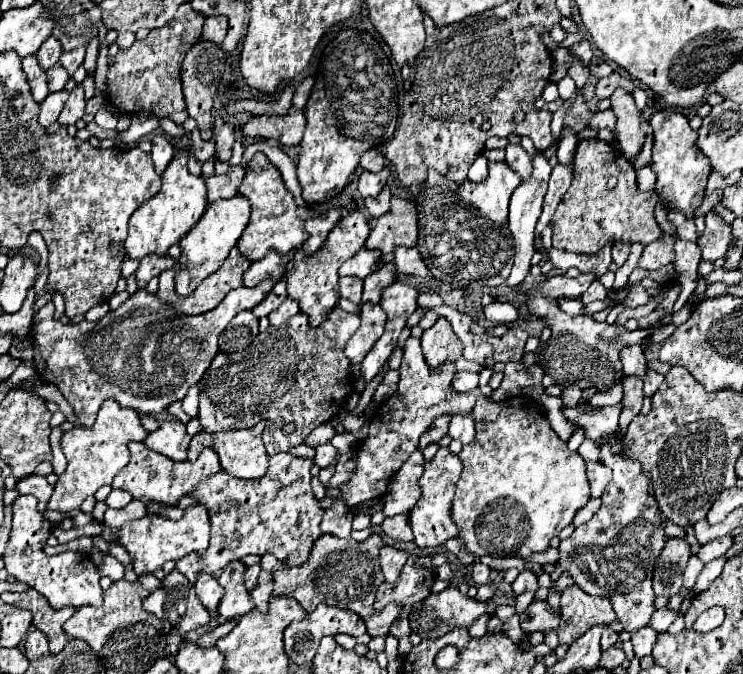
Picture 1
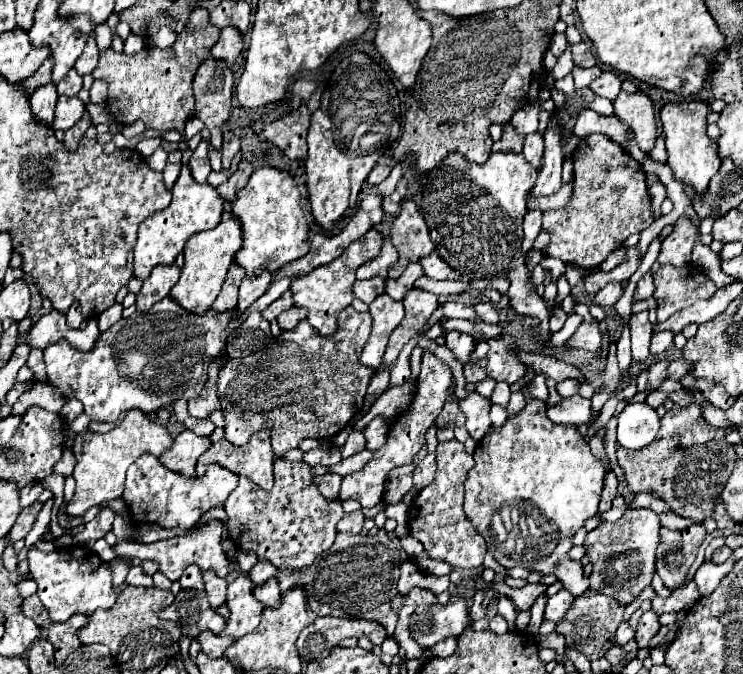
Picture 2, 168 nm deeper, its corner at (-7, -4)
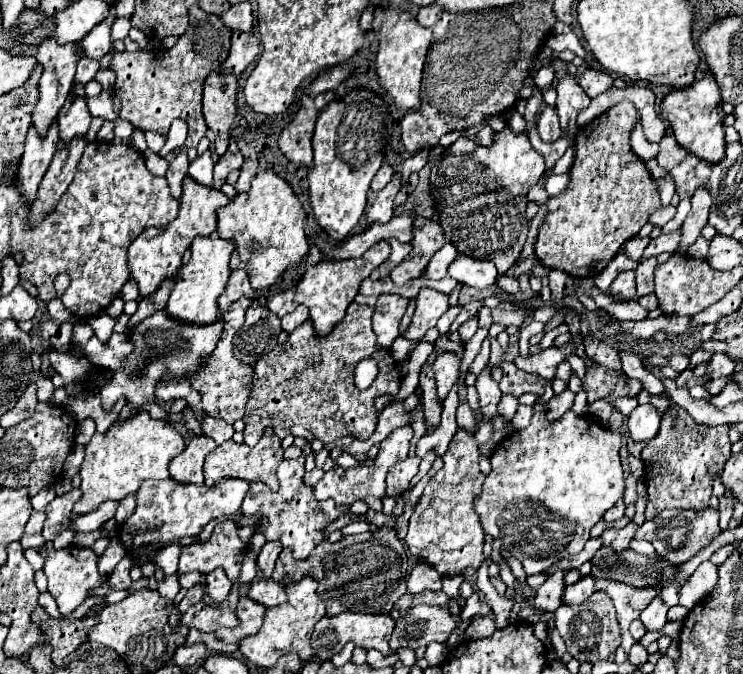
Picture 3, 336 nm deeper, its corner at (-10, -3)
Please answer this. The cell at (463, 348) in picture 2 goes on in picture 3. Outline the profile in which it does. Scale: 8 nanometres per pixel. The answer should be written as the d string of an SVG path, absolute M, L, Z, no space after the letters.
M472 317L472 319L470 319L470 321L466 321L464 325L460 325L458 333L460 333L460 337L462 337L462 343L470 341L470 339L472 339L472 335L476 333L476 329L478 329L478 317Z

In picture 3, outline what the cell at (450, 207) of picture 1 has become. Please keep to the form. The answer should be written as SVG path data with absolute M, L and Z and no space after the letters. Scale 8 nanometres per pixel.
M508 123L500 133L494 133L492 147L484 147L478 141L466 137L458 139L454 145L444 149L442 155L432 159L432 173L430 173L434 211L446 233L446 239L452 241L462 255L494 261L500 273L508 271L518 259L528 235L526 193L534 183L538 183L544 171L546 171L544 157L530 145L528 135L514 133Z

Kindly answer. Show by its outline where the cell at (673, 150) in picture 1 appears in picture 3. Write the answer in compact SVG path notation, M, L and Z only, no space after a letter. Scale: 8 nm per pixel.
M696 71L696 81L690 87L670 91L664 97L660 107L662 107L662 117L666 121L670 121L678 143L688 153L694 153L696 157L710 161L710 163L718 163L724 157L726 143L724 143L722 121L724 121L726 113L722 111L722 95L720 95L720 87L718 87L714 75Z

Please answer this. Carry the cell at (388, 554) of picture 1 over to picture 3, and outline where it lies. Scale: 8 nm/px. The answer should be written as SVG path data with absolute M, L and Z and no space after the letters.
M416 563L410 577L408 577L408 591L422 593L422 591L440 591L442 589L442 575L434 571L434 567L426 563Z

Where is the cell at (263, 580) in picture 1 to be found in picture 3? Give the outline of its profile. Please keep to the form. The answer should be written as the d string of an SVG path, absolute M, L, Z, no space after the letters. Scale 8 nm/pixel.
M262 579L252 583L248 597L264 607L276 607L286 601L286 591L284 591L284 585L276 583L274 579Z

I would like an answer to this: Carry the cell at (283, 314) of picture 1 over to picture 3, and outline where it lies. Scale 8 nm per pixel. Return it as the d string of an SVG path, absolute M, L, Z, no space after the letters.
M298 305L296 311L288 313L284 319L282 319L282 331L286 333L292 333L300 323L304 323L308 319L308 309L304 305Z

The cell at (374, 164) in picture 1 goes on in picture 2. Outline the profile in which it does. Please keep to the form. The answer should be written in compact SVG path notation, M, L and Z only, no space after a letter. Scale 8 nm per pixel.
M377 164L377 166L371 170L367 182L369 182L371 186L375 186L375 184L383 182L383 180L389 176L389 172L391 172L391 166L387 166L387 164Z

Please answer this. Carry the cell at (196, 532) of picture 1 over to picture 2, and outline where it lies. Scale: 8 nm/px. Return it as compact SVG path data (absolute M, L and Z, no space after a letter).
M209 520L209 522L201 524L199 528L191 530L189 534L185 534L185 536L175 536L175 538L153 542L153 544L141 544L141 542L133 542L129 538L117 538L117 544L113 546L113 552L119 558L153 560L153 562L159 564L159 572L163 572L169 580L179 580L179 576L183 574L183 570L189 564L197 564L203 572L213 570L213 572L217 572L217 576L225 578L227 572L229 572L229 560L225 558L219 540L221 540L221 522L219 520Z

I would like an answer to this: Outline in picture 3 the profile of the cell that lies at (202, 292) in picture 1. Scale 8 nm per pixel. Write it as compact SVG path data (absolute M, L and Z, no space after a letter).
M232 271L230 279L226 283L226 289L222 291L222 295L218 297L218 307L220 311L226 311L230 307L230 303L234 303L240 297L248 297L248 299L258 299L260 295L250 287L248 275L246 271Z

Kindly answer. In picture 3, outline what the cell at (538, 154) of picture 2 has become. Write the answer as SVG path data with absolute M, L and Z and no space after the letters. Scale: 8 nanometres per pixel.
M546 105L540 113L540 119L538 119L538 133L542 137L542 141L556 141L560 135L562 135L562 129L560 129L560 121L558 121L558 113L556 113L556 107L550 107Z

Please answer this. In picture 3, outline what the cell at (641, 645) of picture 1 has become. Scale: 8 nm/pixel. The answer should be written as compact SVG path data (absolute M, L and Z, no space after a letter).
M656 597L640 615L640 621L648 627L648 631L658 631L666 625L666 613L668 613L668 605Z

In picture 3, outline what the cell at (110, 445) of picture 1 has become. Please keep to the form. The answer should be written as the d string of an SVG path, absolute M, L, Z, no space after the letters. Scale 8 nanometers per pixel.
M146 411L118 421L110 427L108 433L94 433L86 445L86 457L80 469L82 477L82 499L74 505L76 515L86 515L96 511L100 503L108 499L124 499L130 493L136 493L142 481L146 479L166 479L170 477L170 461L186 449L184 437L168 421L152 419Z

